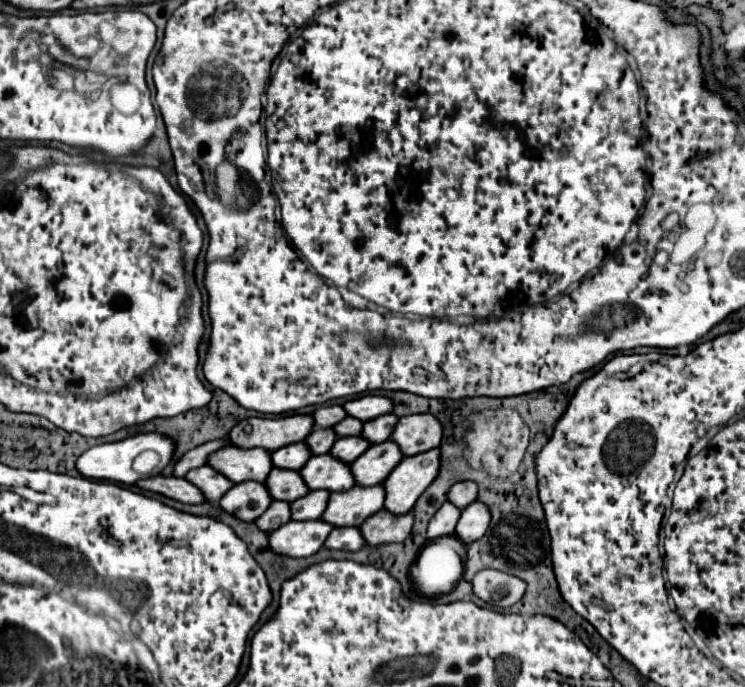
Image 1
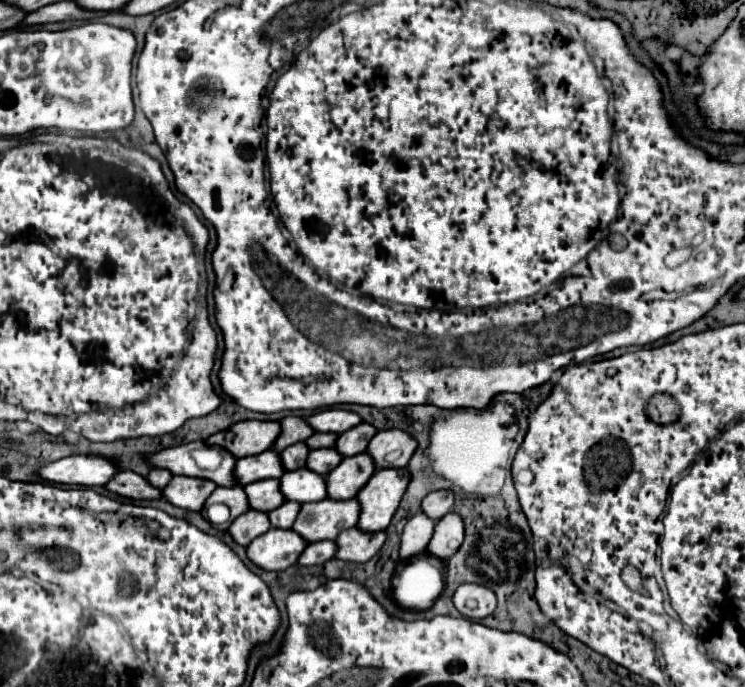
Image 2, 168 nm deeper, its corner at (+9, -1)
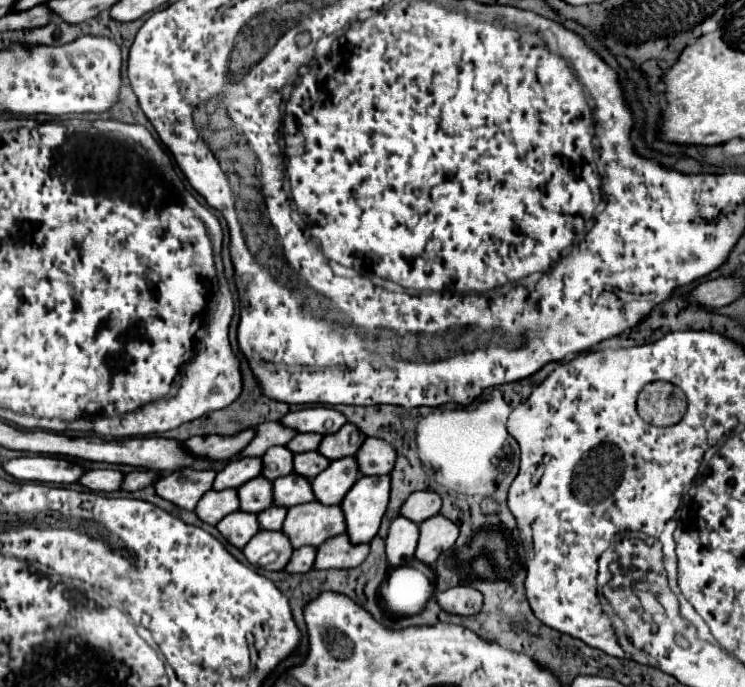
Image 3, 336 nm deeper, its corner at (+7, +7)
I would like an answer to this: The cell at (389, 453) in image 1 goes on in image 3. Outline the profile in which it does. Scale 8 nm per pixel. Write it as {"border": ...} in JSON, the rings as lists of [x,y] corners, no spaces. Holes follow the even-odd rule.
{"border":[[[355,456],[353,458],[339,458],[331,462],[317,478],[313,478],[313,492],[315,500],[323,504],[339,504],[349,488],[357,482],[359,466]]]}

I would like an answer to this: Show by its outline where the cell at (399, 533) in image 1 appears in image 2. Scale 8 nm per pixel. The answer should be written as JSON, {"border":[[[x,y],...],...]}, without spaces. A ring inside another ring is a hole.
{"border":[[[359,528],[343,530],[343,534],[339,534],[335,538],[335,544],[337,544],[335,558],[343,560],[343,562],[363,564],[363,562],[371,560],[373,554],[379,552],[383,542],[385,542],[385,532],[363,534],[363,532],[359,532]]]}

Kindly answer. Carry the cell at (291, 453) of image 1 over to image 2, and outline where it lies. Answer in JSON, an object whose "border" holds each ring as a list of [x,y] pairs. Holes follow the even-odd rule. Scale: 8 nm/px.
{"border":[[[265,450],[263,454],[257,456],[247,456],[239,458],[235,462],[235,482],[237,486],[247,486],[257,480],[267,480],[267,478],[281,478],[283,468],[279,466],[279,454],[273,450]]]}

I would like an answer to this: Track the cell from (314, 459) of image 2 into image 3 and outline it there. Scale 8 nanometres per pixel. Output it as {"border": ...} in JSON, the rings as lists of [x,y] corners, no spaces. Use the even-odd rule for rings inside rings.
{"border":[[[317,450],[313,452],[301,452],[301,454],[295,454],[295,460],[293,460],[293,470],[301,476],[307,476],[307,478],[315,478],[319,472],[323,472],[327,466],[329,466],[329,458],[325,458],[323,454],[319,454]]]}

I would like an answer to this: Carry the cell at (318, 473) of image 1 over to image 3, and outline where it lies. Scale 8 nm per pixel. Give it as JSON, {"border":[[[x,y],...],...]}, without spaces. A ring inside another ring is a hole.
{"border":[[[287,474],[285,478],[277,478],[273,482],[273,502],[285,508],[311,502],[313,498],[313,488],[309,478],[301,478],[301,474]]]}

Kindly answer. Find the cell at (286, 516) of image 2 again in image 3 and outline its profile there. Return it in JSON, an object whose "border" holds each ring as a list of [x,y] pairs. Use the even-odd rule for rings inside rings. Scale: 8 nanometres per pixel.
{"border":[[[269,506],[267,510],[263,510],[257,518],[259,518],[259,526],[263,530],[281,530],[283,520],[285,520],[287,508],[281,506]]]}

